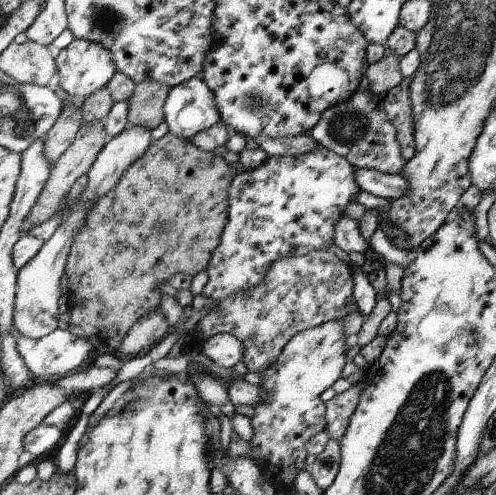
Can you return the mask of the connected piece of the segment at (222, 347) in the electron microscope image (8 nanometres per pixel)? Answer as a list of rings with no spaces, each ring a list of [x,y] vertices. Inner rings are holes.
[[[220,332],[205,339],[201,353],[220,367],[234,367],[244,359],[244,345],[232,333]]]

